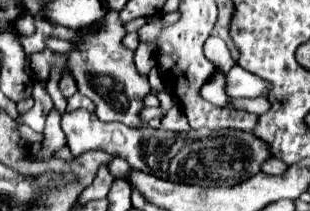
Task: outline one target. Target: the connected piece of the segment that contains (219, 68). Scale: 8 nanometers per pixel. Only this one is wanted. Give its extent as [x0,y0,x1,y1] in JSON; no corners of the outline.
[203,36,233,74]

